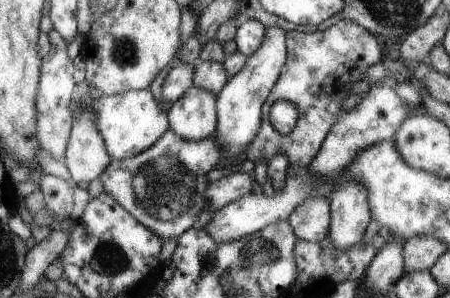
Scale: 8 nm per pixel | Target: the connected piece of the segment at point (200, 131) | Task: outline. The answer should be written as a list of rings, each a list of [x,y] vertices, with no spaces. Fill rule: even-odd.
[[[191,86],[168,110],[169,128],[193,141],[214,135],[217,127],[216,99],[209,90]]]

